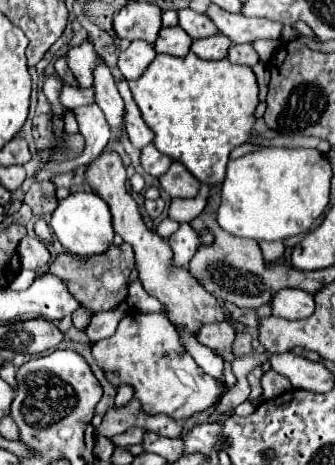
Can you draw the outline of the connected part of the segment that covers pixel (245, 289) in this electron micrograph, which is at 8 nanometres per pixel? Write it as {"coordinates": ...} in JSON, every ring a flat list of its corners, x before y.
{"coordinates":[[219,187,211,189,209,195,209,205,207,209,191,221,195,231,201,231,201,227,213,227,215,233,215,243,211,247,201,245,197,255,191,259,189,269,193,271,193,275,197,279,201,279,201,285,207,287,209,293,213,293,219,301,231,301,237,307,261,307,265,303,271,301,271,295,275,295,275,289,269,287,265,275,267,275,267,265,263,263,263,255,261,249,257,245,257,241,245,241,245,239,237,239,233,235,225,235,225,231,221,231,221,227,217,227,215,215,217,215,217,207,219,207]]}

